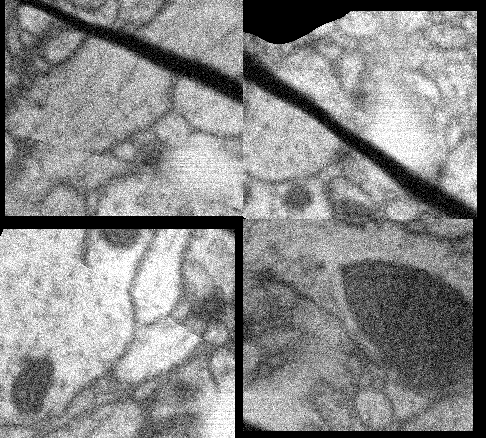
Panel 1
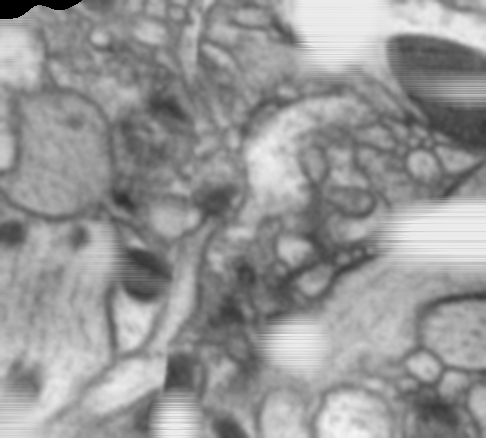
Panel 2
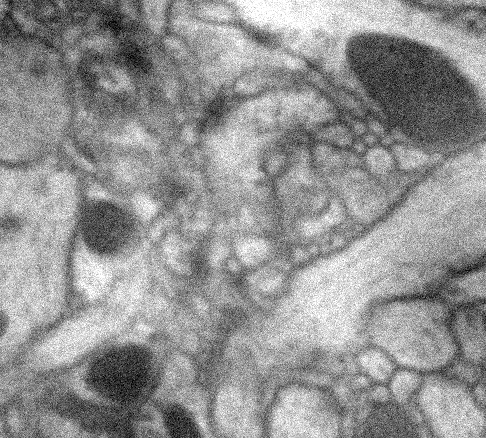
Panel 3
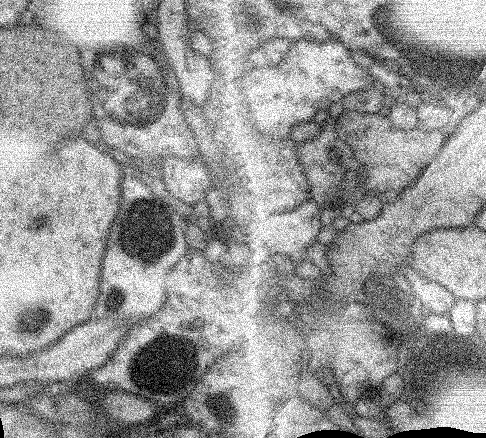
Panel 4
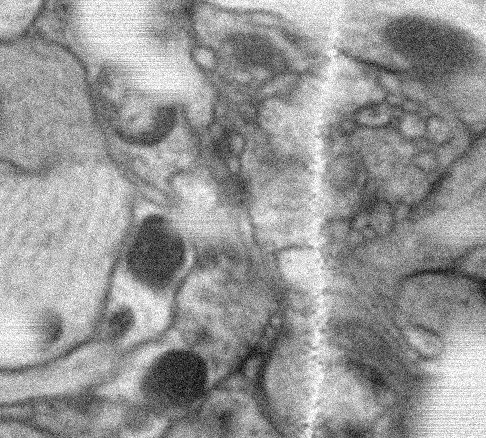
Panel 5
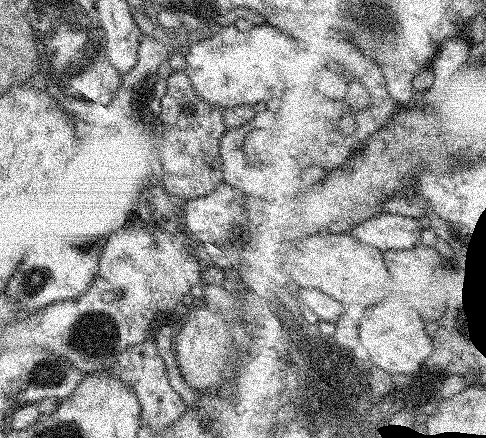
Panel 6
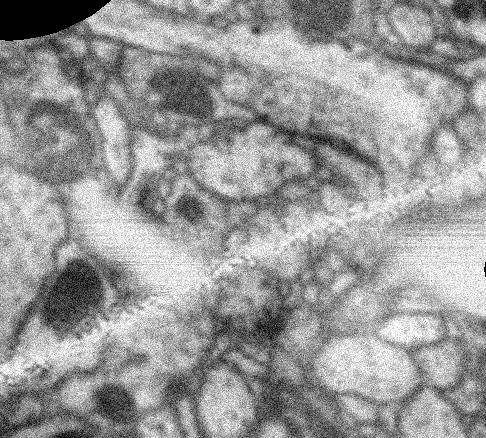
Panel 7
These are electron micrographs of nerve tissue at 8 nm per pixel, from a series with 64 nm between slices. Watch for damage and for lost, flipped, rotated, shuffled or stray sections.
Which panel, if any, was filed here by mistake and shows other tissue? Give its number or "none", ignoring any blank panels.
none

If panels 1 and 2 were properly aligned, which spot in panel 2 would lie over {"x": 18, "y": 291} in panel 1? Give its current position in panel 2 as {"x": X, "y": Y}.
{"x": 3, "y": 310}

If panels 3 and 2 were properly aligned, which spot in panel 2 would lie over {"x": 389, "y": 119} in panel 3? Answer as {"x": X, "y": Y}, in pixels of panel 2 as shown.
{"x": 431, "y": 121}

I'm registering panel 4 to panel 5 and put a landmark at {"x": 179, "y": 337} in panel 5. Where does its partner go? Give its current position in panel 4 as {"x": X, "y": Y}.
{"x": 170, "y": 320}

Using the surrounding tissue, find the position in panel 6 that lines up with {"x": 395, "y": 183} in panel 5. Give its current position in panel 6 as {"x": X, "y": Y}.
{"x": 307, "y": 141}

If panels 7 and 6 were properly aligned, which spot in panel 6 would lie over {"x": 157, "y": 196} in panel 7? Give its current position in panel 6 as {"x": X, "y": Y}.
{"x": 156, "y": 95}

